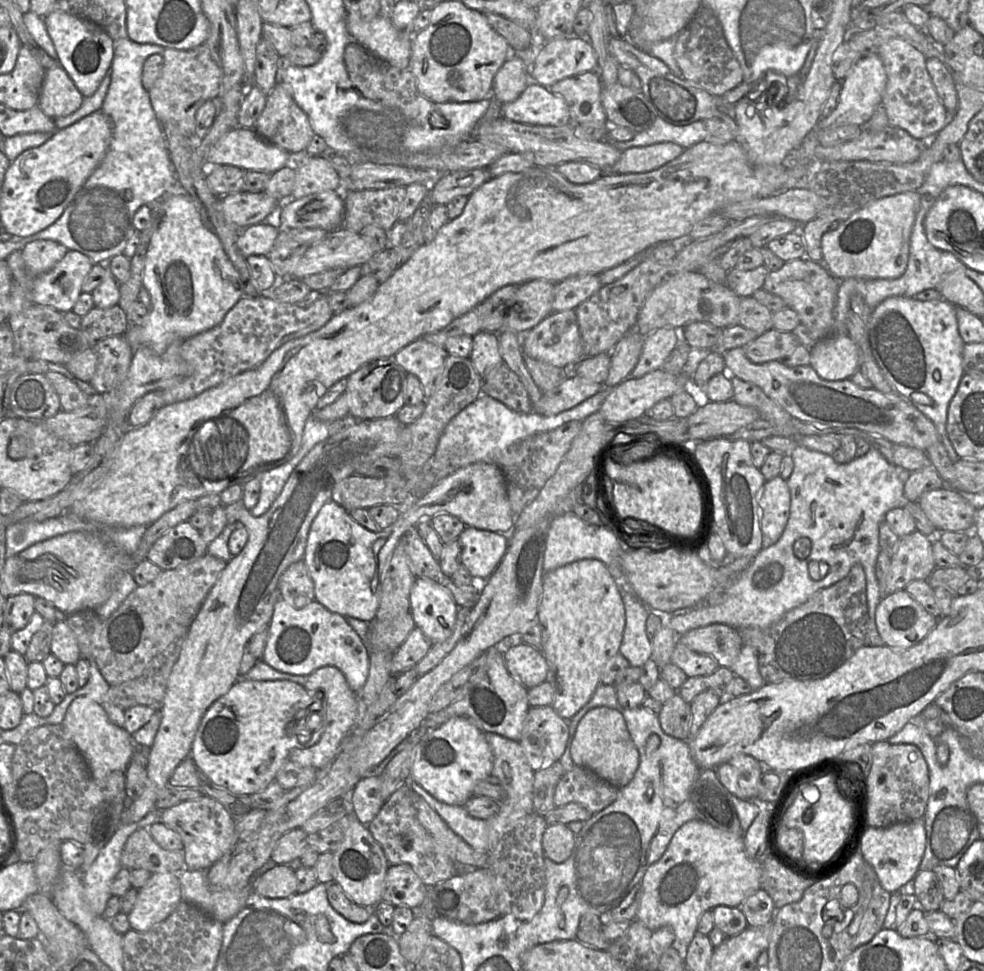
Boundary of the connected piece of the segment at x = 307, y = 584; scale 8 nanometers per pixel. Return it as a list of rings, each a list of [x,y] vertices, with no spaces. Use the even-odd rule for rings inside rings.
[[[303,562],[292,564],[279,581],[281,599],[296,609],[315,601],[314,583]]]

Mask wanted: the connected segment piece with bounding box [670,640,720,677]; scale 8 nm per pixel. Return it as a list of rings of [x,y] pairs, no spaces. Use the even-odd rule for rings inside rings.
[[[679,640],[670,663],[683,670],[688,677],[708,676],[720,667],[712,657],[691,650]]]

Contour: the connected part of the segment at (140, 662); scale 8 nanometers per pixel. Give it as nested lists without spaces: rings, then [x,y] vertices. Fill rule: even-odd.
[[[206,554],[190,564],[162,571],[152,582],[138,586],[106,619],[101,619],[96,610],[83,610],[67,615],[64,622],[76,637],[81,658],[86,658],[88,662],[93,660],[111,686],[108,691],[110,703],[123,710],[138,705],[148,706],[157,712],[162,708],[167,682],[179,658],[189,627],[226,565],[226,561]]]

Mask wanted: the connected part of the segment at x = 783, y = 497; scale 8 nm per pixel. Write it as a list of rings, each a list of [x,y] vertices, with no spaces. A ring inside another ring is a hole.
[[[777,476],[765,482],[759,500],[763,548],[774,545],[781,537],[790,513],[790,492],[786,480]]]

